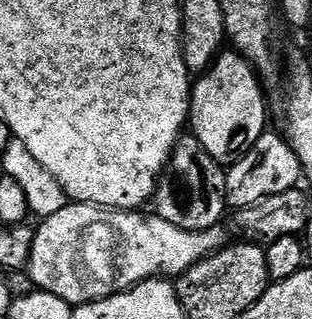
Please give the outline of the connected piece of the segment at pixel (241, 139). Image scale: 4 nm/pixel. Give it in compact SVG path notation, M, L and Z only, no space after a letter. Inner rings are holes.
M235 50L221 51L216 61L193 83L190 109L191 135L206 146L206 154L221 166L239 162L266 131L268 108L264 105L261 77L252 63ZM200 80L200 81L199 81Z

